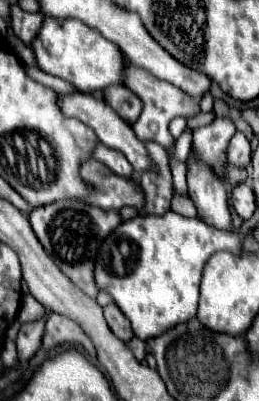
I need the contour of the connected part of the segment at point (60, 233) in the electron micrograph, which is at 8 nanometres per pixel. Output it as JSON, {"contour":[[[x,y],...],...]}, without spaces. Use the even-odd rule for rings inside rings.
{"contour":[[[65,199],[65,201],[55,201],[43,207],[35,207],[29,213],[29,221],[41,245],[55,261],[55,265],[59,265],[59,269],[67,277],[71,277],[71,281],[79,289],[95,299],[99,291],[93,281],[93,261],[97,255],[99,243],[123,221],[119,211],[103,211],[99,207],[91,207],[75,199]]]}

